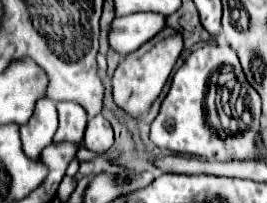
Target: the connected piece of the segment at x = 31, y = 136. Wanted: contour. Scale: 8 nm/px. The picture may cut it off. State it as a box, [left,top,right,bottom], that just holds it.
[21,98,57,160]

